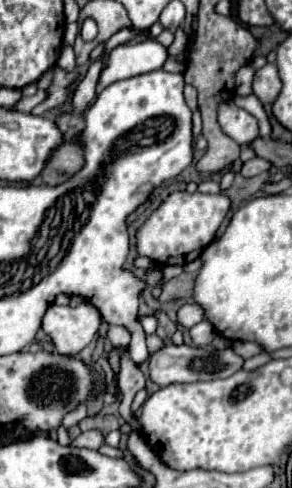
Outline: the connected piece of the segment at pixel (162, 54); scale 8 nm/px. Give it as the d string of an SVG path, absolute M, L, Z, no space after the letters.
M155 40L133 44L133 46L117 46L109 54L109 62L107 62L107 68L101 72L97 90L123 78L159 70L163 68L167 58L169 58L167 48Z

